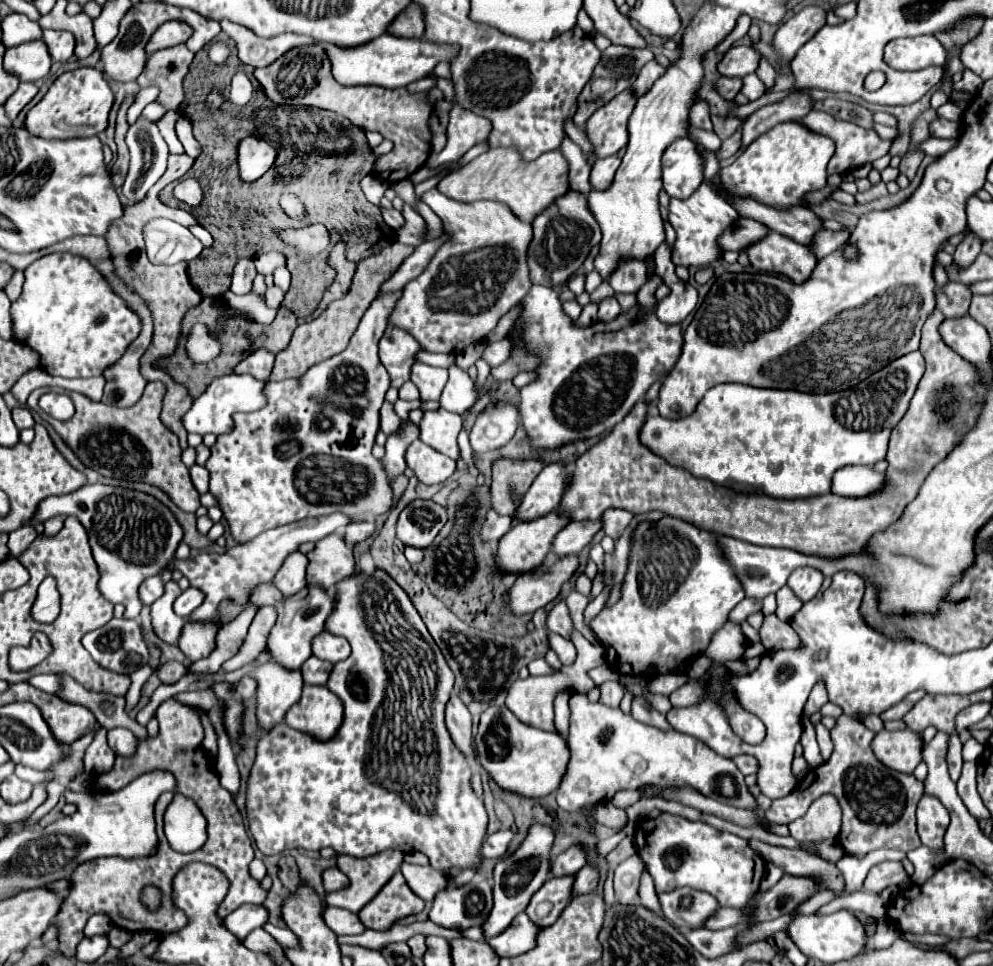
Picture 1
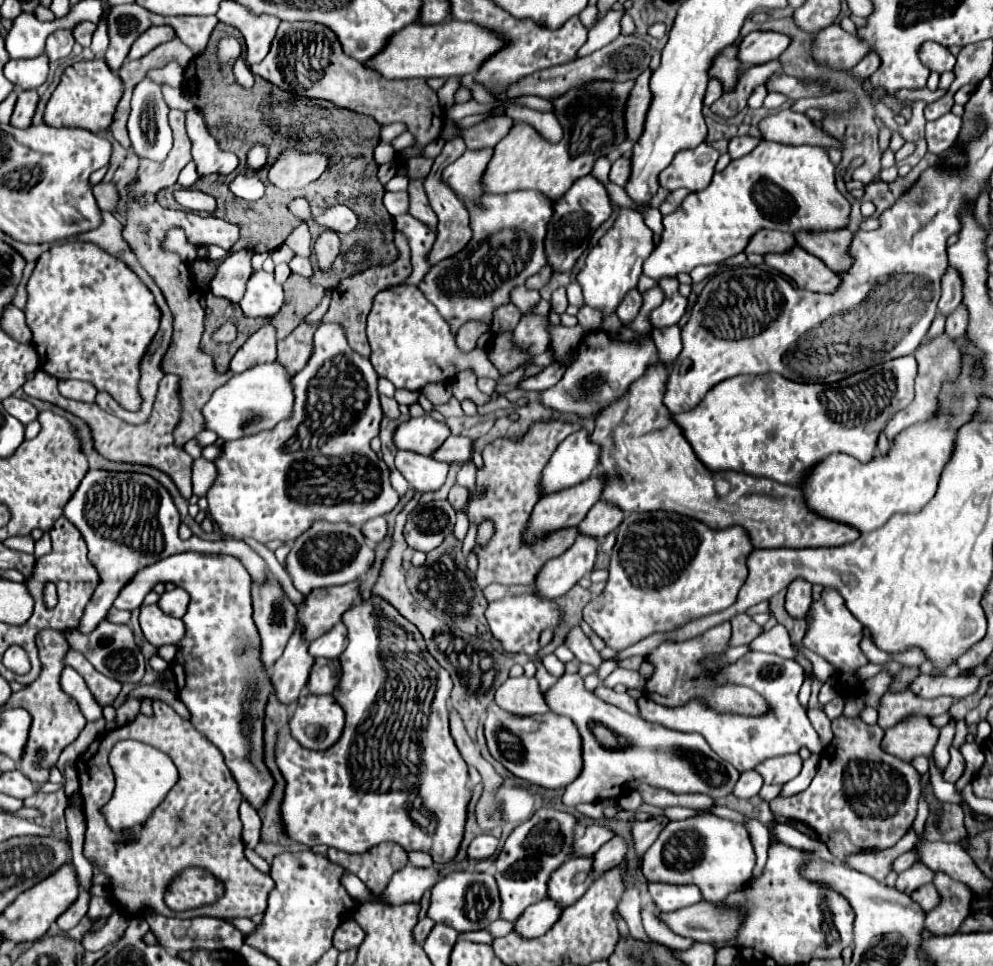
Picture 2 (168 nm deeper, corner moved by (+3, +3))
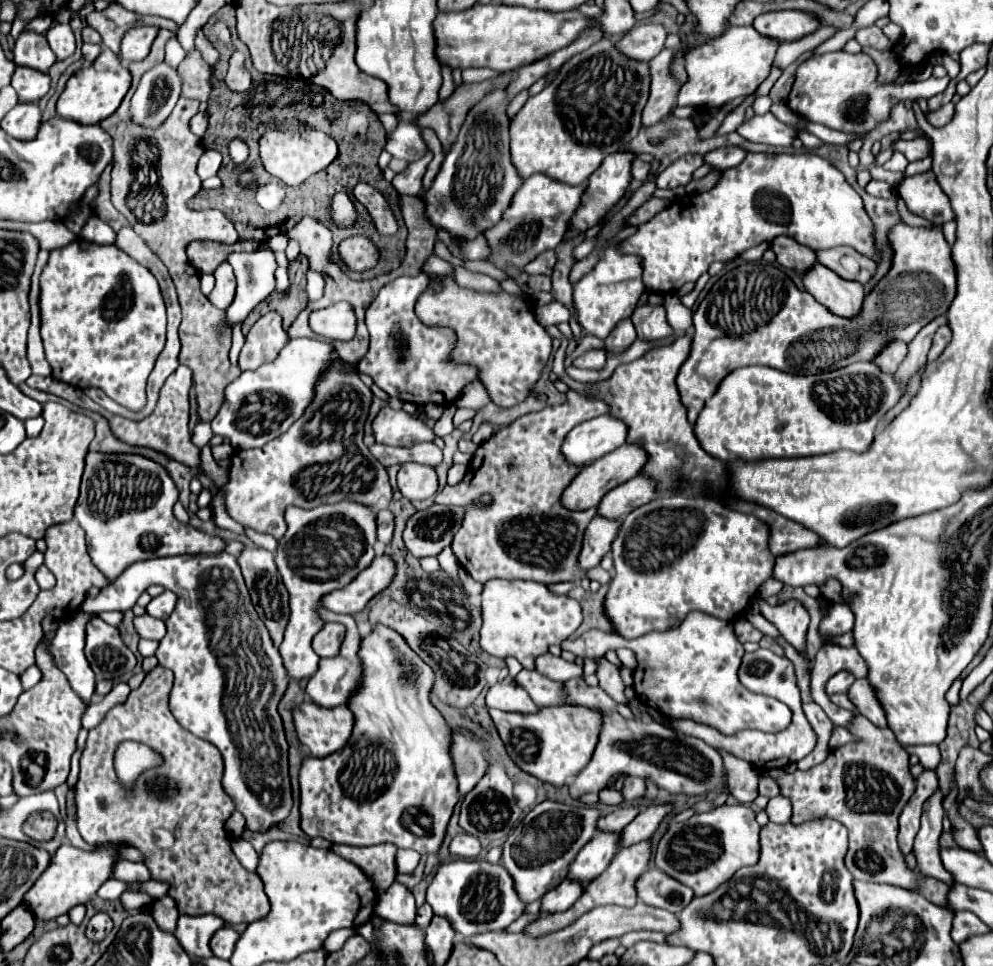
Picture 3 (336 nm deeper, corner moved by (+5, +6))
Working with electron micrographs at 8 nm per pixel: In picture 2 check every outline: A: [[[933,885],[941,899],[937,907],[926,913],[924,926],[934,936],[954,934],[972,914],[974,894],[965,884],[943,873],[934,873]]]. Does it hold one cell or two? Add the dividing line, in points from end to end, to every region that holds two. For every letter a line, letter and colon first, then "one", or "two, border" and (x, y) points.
A: one

